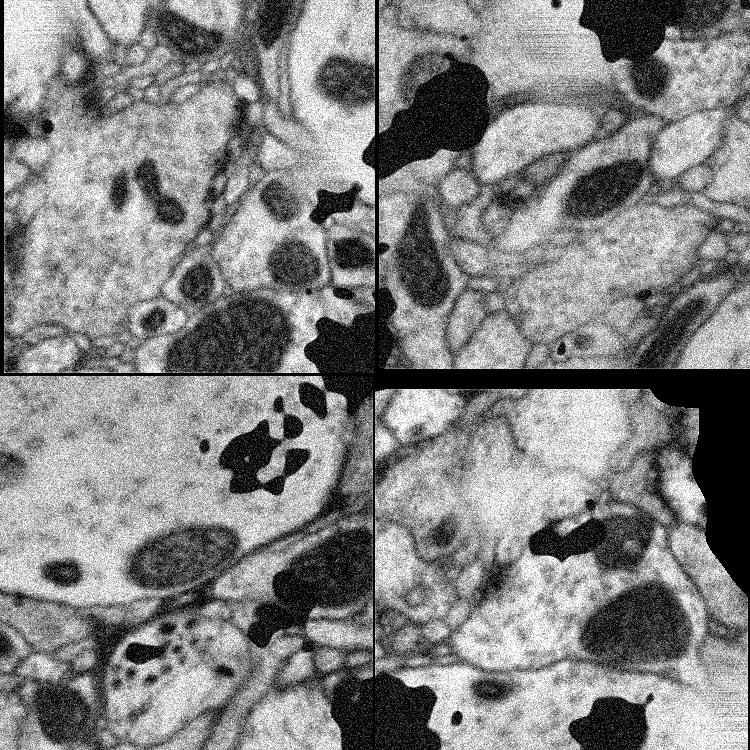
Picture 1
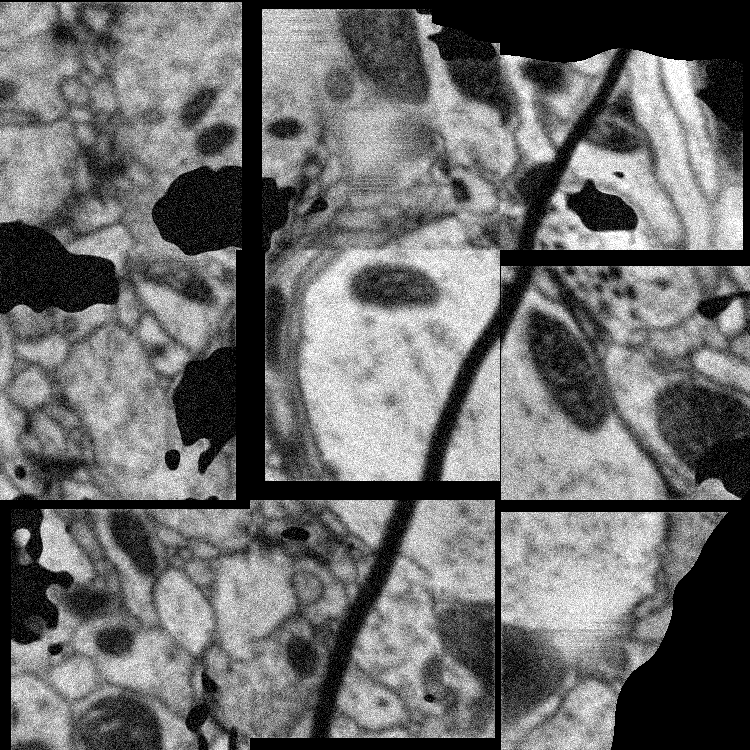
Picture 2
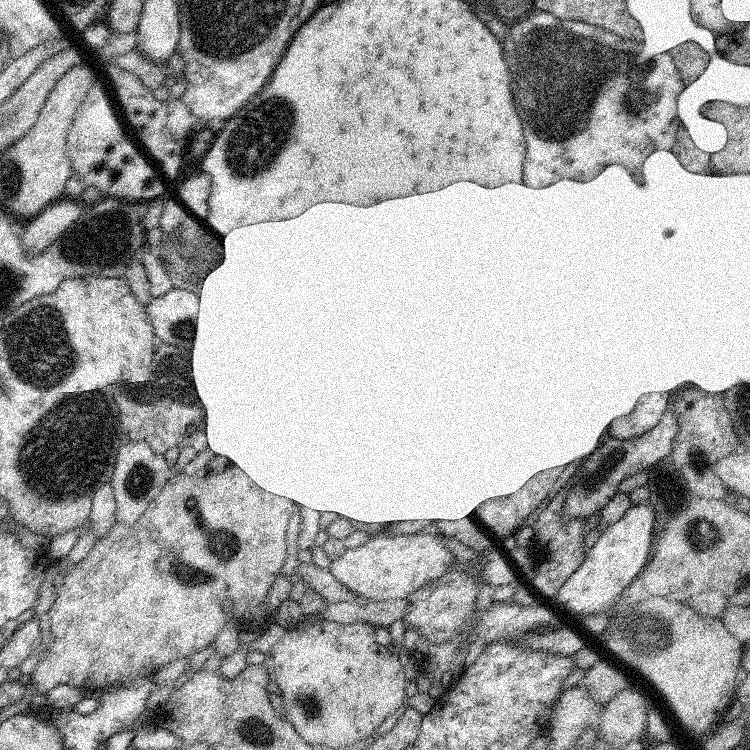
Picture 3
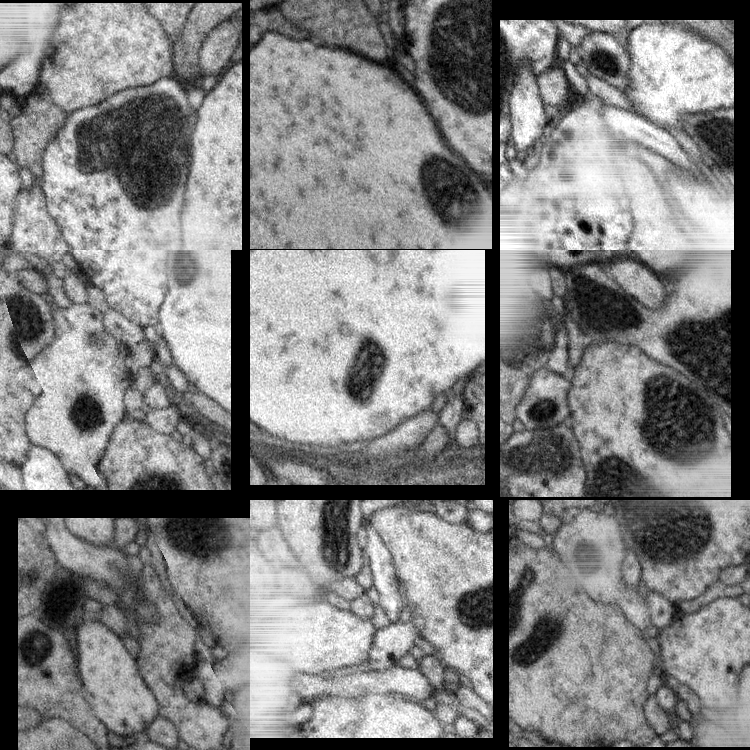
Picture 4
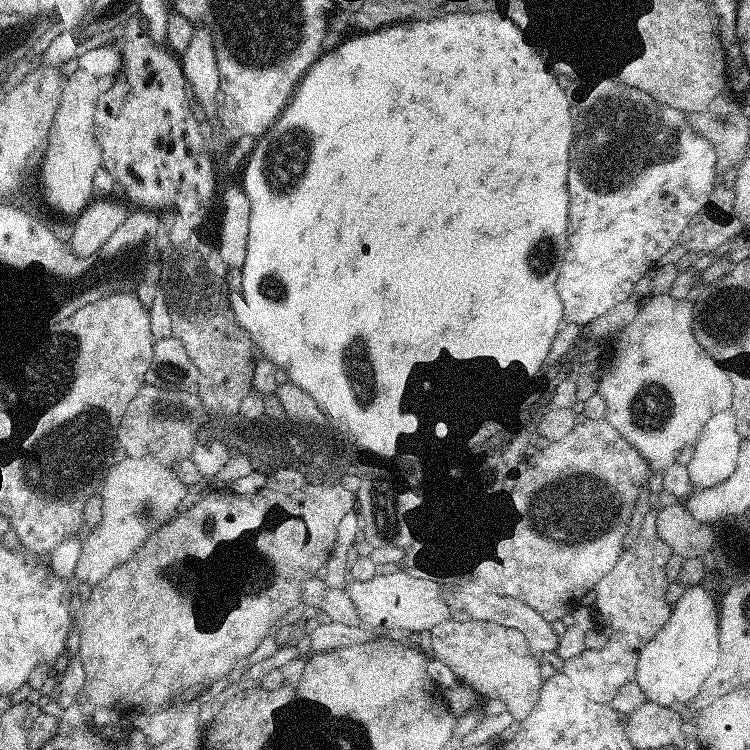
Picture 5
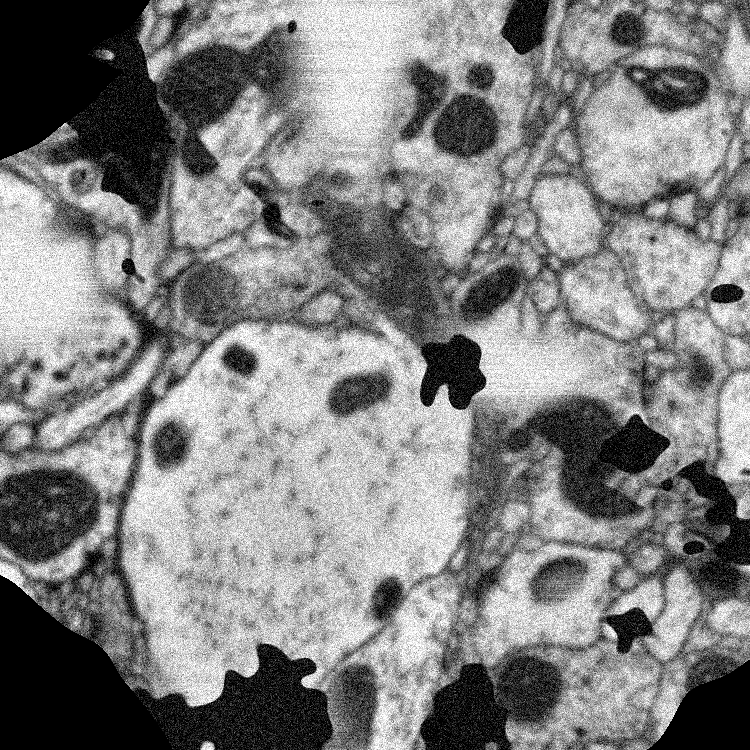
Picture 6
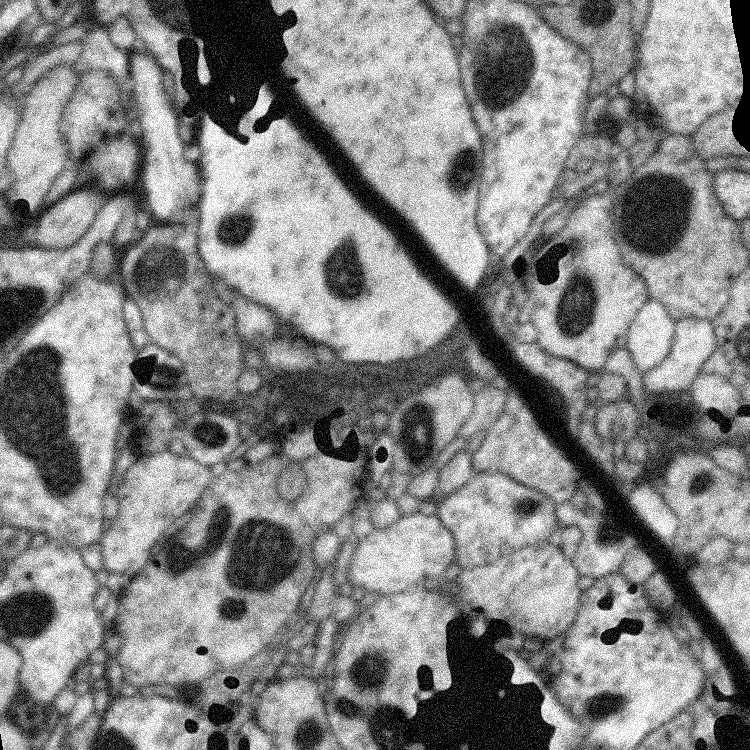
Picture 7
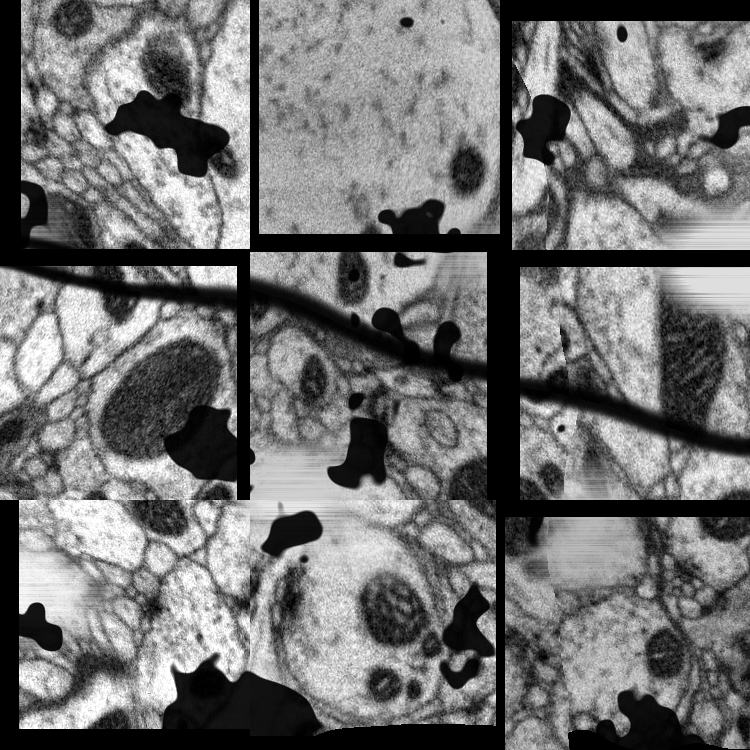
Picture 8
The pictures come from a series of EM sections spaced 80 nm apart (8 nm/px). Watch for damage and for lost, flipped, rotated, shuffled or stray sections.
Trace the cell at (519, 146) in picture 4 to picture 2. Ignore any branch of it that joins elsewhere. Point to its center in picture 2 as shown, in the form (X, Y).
(727, 367)

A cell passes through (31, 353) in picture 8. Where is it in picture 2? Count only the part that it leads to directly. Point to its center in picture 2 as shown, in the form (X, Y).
(183, 610)

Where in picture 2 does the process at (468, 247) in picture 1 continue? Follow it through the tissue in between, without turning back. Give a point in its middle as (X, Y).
(33, 386)

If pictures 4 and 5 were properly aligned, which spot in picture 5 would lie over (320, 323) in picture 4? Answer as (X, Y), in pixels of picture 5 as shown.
(398, 328)

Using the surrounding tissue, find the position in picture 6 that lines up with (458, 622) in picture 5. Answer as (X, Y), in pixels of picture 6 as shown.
(619, 258)

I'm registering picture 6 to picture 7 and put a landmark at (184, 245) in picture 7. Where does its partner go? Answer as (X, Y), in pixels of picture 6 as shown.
(207, 329)

